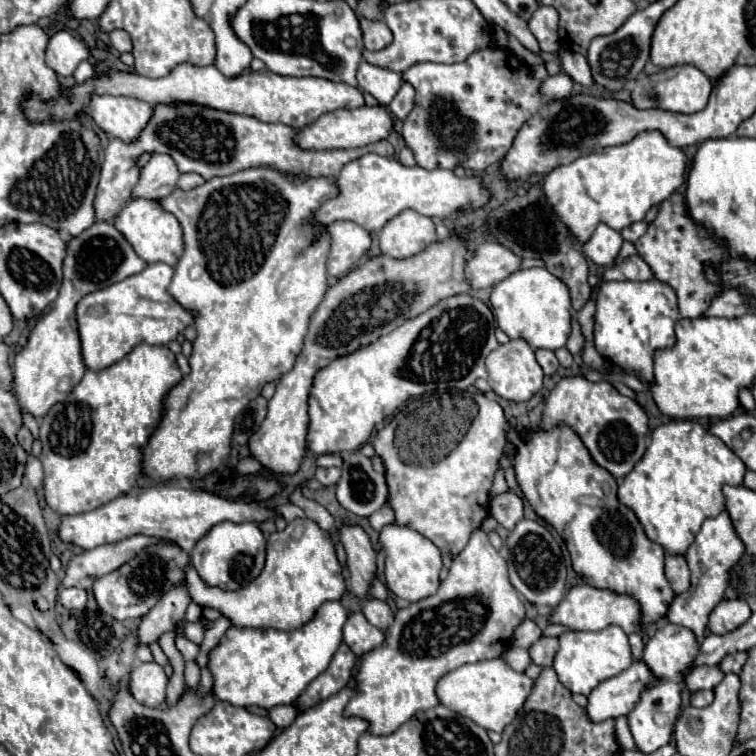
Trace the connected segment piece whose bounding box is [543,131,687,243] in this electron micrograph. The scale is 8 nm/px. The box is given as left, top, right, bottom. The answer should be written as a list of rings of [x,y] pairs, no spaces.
[[[649,131],[649,133],[639,133],[633,141],[625,145],[609,147],[603,149],[601,153],[589,153],[569,165],[561,165],[553,169],[543,179],[543,189],[555,215],[571,229],[571,233],[577,237],[579,243],[587,243],[599,223],[607,223],[611,229],[621,231],[623,227],[641,221],[653,205],[665,201],[673,191],[677,191],[685,183],[685,171],[687,171],[685,153],[677,147],[671,147],[659,131]]]

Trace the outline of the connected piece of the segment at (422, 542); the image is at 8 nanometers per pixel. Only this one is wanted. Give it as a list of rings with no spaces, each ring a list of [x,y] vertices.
[[[387,525],[381,531],[381,547],[387,553],[385,559],[385,581],[391,593],[407,601],[421,601],[439,589],[441,551],[421,533],[401,525]]]

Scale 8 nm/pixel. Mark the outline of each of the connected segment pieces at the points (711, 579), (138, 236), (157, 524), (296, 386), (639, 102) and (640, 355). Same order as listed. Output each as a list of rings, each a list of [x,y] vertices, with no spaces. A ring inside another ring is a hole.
[[[723,511],[721,515],[717,515],[713,519],[707,519],[703,523],[701,531],[697,533],[693,545],[685,553],[687,565],[691,569],[691,589],[673,599],[673,603],[667,611],[667,619],[675,625],[683,625],[683,627],[691,629],[695,633],[695,637],[701,639],[707,629],[709,613],[723,599],[723,593],[731,579],[731,571],[737,567],[743,553],[745,553],[745,545],[739,539],[727,511]]]
[[[133,199],[129,201],[119,215],[115,217],[115,227],[125,235],[125,239],[131,243],[135,253],[147,261],[147,263],[167,263],[177,265],[179,257],[183,255],[183,231],[177,221],[177,217],[165,209],[157,201],[147,199]]]
[[[155,483],[143,485],[133,493],[125,493],[115,497],[113,501],[79,515],[63,515],[59,521],[59,539],[63,543],[77,545],[81,549],[95,549],[99,545],[113,545],[133,535],[151,535],[151,537],[165,537],[175,541],[183,551],[191,551],[193,545],[217,523],[223,521],[265,521],[269,515],[281,515],[285,521],[293,521],[295,517],[305,519],[303,509],[293,503],[281,505],[277,511],[269,511],[259,503],[245,503],[245,501],[225,501],[207,491],[185,489],[173,483]]]
[[[451,237],[429,245],[425,251],[409,259],[393,259],[387,255],[371,257],[367,263],[351,269],[333,287],[329,287],[325,299],[311,317],[305,347],[297,357],[295,367],[279,379],[277,391],[269,401],[269,413],[257,433],[249,439],[251,455],[273,473],[295,473],[305,455],[309,425],[307,399],[315,373],[329,365],[335,357],[353,353],[355,349],[377,341],[381,335],[391,333],[405,319],[417,317],[437,301],[451,295],[469,293],[471,289],[463,273],[469,257],[471,253],[463,247],[461,239]]]
[[[679,65],[679,67],[671,67],[655,75],[643,75],[641,79],[635,81],[635,89],[631,91],[631,97],[637,109],[697,113],[707,105],[709,93],[711,93],[711,81],[703,71],[699,71],[695,65]]]
[[[607,281],[601,285],[595,309],[595,349],[603,359],[619,365],[625,373],[653,383],[653,353],[675,345],[675,323],[679,319],[677,295],[663,281]]]

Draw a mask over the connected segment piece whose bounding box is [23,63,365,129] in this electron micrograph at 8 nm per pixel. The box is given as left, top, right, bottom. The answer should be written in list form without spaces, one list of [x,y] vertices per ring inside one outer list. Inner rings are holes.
[[[177,65],[167,77],[161,79],[149,79],[141,77],[137,73],[121,73],[113,71],[111,75],[93,77],[81,85],[75,85],[71,89],[71,97],[55,99],[49,103],[39,101],[37,97],[31,97],[23,103],[23,109],[31,121],[43,121],[49,113],[53,113],[55,119],[71,119],[75,117],[81,107],[89,105],[91,93],[109,93],[109,95],[129,95],[143,99],[147,103],[197,103],[219,111],[229,113],[241,113],[257,117],[259,121],[273,121],[283,123],[295,129],[301,129],[305,125],[311,125],[319,115],[335,111],[335,109],[357,109],[363,107],[363,95],[359,89],[347,85],[347,83],[335,83],[329,79],[317,79],[317,77],[283,77],[269,69],[263,71],[245,71],[237,77],[225,77],[217,67],[195,67],[195,65]]]

